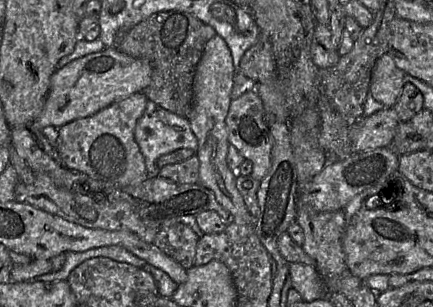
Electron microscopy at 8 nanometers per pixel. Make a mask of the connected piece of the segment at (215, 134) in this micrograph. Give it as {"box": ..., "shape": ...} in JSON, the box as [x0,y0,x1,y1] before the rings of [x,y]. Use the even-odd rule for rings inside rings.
{"box":[185,34,256,228],"shape":[[[216,34],[206,43],[196,67],[192,107],[185,118],[189,121],[198,141],[196,152],[200,163],[198,184],[214,193],[217,201],[232,216],[233,222],[240,225],[253,225],[256,228],[256,217],[248,211],[244,199],[236,187],[238,175],[227,164],[229,141],[225,121],[232,101],[234,77],[235,70],[231,51],[222,37]]]}

